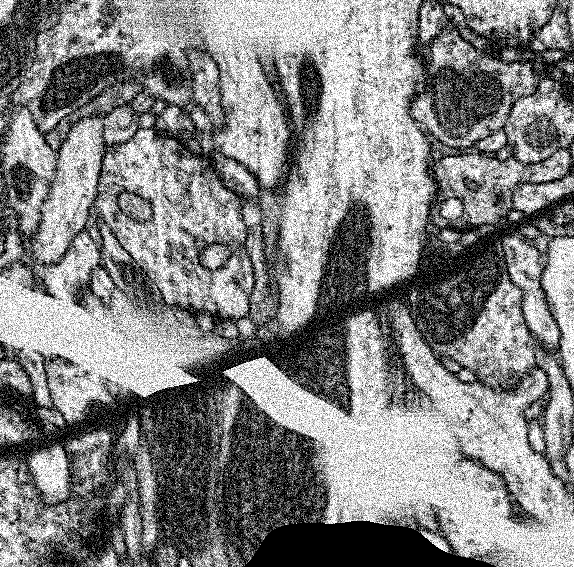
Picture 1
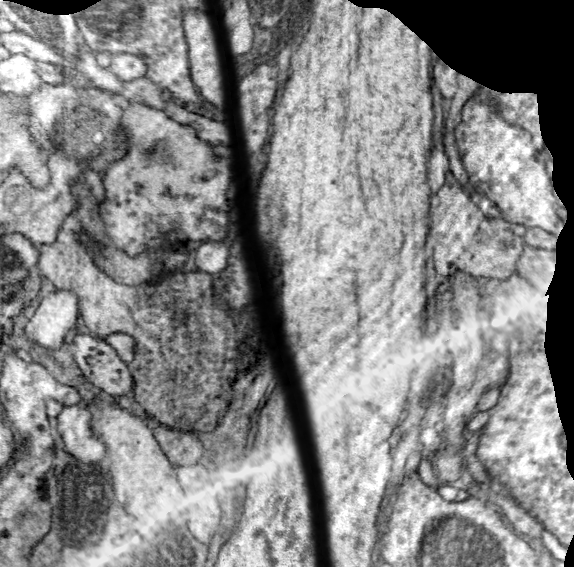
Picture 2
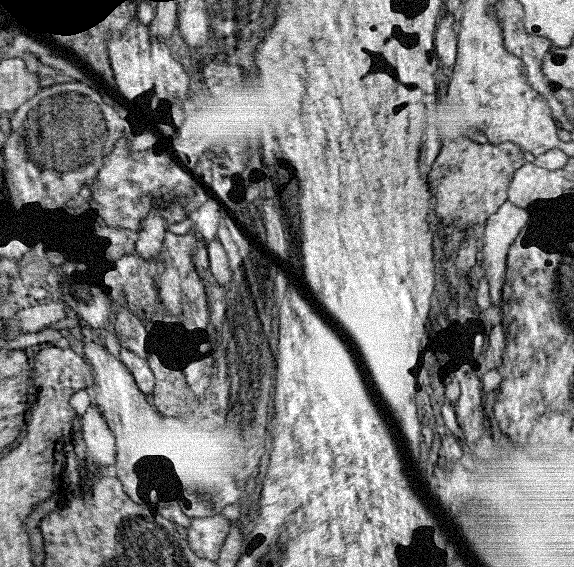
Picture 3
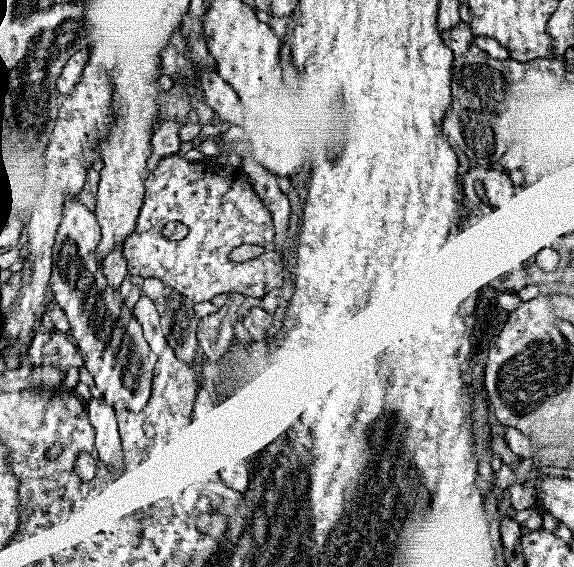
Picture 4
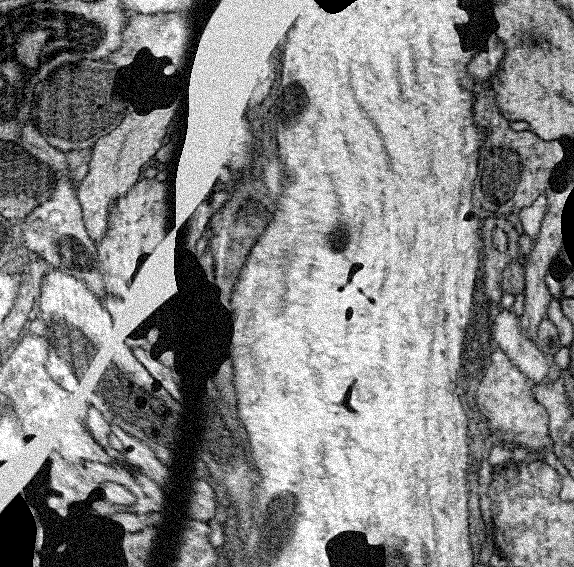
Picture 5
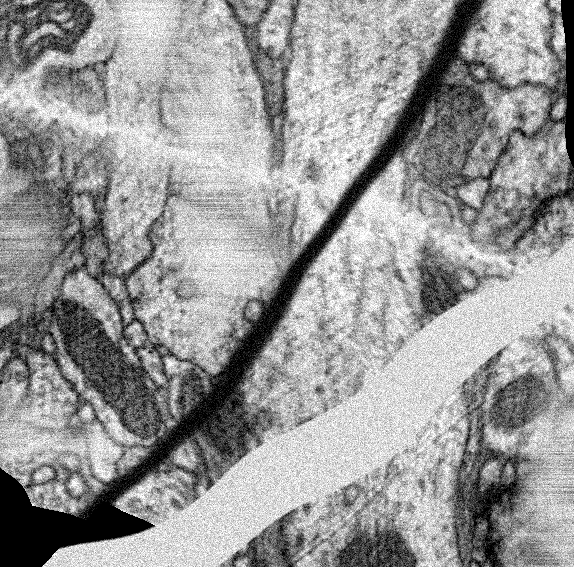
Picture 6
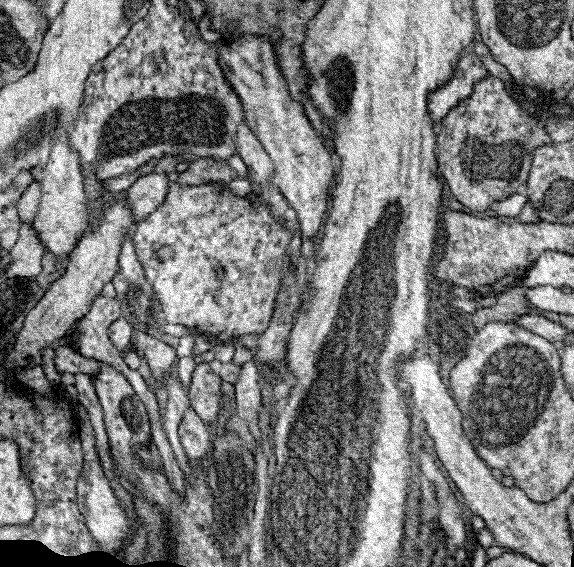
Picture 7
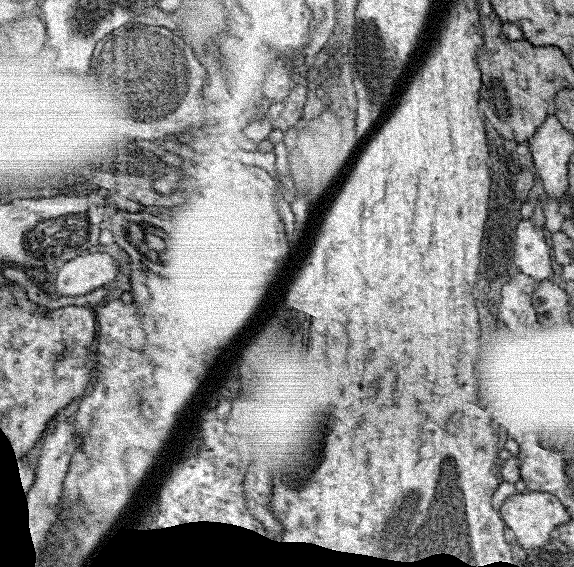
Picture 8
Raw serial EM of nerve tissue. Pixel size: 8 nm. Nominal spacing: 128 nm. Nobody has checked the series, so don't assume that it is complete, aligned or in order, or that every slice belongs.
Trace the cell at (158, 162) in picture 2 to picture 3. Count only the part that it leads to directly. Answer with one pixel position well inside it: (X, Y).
(129, 182)

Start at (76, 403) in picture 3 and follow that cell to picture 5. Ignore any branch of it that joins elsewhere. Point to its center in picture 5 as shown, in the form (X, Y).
(98, 422)

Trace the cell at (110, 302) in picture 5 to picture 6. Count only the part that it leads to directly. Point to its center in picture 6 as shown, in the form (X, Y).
(136, 335)

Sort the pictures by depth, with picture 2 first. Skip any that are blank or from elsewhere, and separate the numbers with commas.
2, 3, 8, 5, 6, 4, 1, 7

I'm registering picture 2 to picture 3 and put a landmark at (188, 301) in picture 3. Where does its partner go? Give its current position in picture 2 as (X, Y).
(184, 317)

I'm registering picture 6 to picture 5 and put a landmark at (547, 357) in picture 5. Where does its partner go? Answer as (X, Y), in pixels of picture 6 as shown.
(562, 345)

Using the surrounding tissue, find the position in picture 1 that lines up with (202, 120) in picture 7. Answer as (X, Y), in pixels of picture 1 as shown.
(176, 70)

